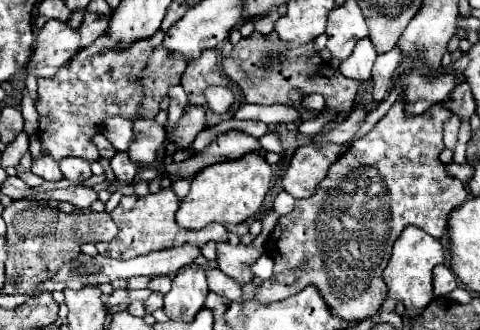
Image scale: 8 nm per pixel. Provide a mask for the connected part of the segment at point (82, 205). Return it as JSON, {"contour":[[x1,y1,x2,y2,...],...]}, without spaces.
{"contour":[[68,186,68,188,62,188,62,190,50,190,50,192,32,190,30,198,40,198,40,200,46,200,46,198,68,200,68,202,72,202,76,208,86,210,86,208,90,208,90,204,98,198,98,192,92,190,90,186]]}

